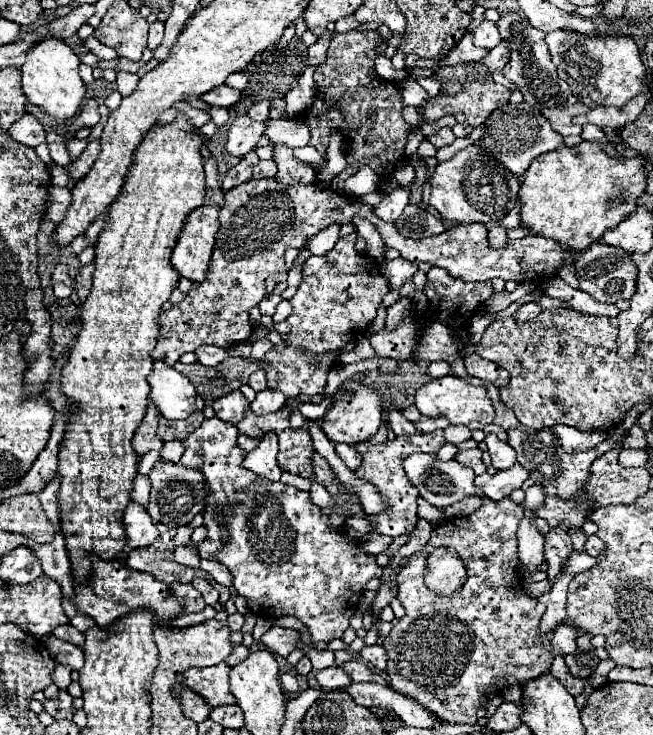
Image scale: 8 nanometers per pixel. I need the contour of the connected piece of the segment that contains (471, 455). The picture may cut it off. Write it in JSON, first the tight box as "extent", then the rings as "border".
{"extent":[456,449,486,475],"border":[[[480,449],[458,451],[458,453],[456,453],[456,461],[458,461],[458,463],[464,463],[464,465],[468,465],[468,467],[472,467],[476,475],[480,475],[480,473],[486,471],[486,465],[482,463],[482,451],[480,451]]]}

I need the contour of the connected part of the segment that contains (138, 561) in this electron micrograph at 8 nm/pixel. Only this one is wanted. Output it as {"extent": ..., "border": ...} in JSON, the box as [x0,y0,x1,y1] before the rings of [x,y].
{"extent":[126,525,230,610],"border":[[[158,525],[160,537],[152,547],[148,549],[136,549],[130,551],[126,557],[126,565],[134,571],[144,571],[150,573],[154,579],[160,579],[162,583],[190,583],[194,578],[203,578],[214,586],[219,594],[219,602],[225,610],[225,604],[230,598],[230,591],[227,587],[215,582],[211,576],[202,569],[190,569],[174,561],[174,535],[176,529],[170,529],[166,525]]]}

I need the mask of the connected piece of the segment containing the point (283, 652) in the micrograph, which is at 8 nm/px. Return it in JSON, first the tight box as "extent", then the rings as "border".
{"extent":[260,625,298,657],"border":[[[272,625],[260,637],[260,645],[264,645],[266,649],[270,649],[272,653],[276,653],[280,657],[288,657],[296,649],[296,639],[298,639],[298,633],[294,629],[284,629],[284,627]]]}

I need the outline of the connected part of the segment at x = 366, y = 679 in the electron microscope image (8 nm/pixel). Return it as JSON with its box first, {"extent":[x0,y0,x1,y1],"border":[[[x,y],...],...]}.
{"extent":[342,661,390,687],"border":[[[350,661],[350,663],[344,663],[342,669],[348,671],[348,675],[352,677],[354,683],[378,683],[378,685],[386,685],[386,687],[390,687],[390,683],[388,683],[382,675],[374,673],[374,671],[368,669],[364,663]]]}

